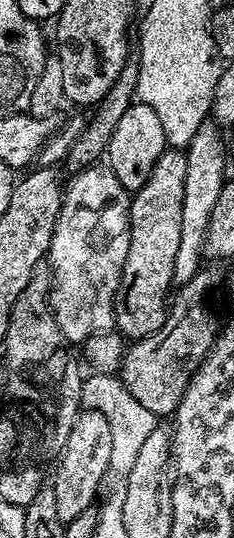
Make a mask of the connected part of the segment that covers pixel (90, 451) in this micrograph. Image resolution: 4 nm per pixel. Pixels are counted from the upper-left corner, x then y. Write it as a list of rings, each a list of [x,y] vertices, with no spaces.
[[[82,409],[74,420],[67,442],[59,454],[61,463],[57,466],[57,475],[51,482],[55,492],[55,508],[65,522],[71,522],[86,513],[93,501],[99,498],[99,487],[104,480],[104,473],[109,467],[111,458],[111,430],[107,428],[107,420],[99,412]]]

